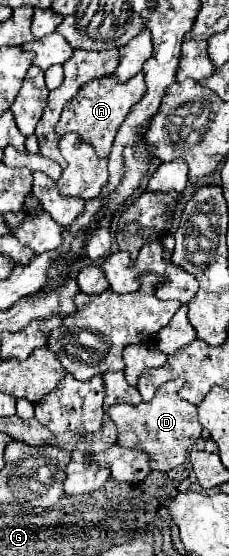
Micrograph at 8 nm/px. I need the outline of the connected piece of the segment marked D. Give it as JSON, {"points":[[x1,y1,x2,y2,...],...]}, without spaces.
{"points":[[171,380,163,384,153,396,151,402,133,404,119,404,109,408,109,416,117,426,117,444,123,448,137,448,147,452,151,470,173,470,181,466,193,444,201,438,201,424,197,420,197,408,177,396,183,380]]}

